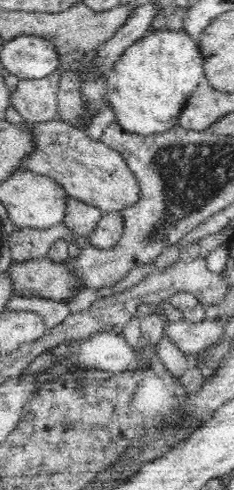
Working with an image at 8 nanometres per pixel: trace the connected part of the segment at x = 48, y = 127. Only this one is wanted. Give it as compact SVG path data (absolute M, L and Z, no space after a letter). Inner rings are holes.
M59 118L28 126L34 135L34 152L22 160L22 169L48 175L62 185L69 197L99 208L101 211L120 211L134 206L140 196L136 175L130 171L120 152L102 141L92 140L86 130L76 128Z

